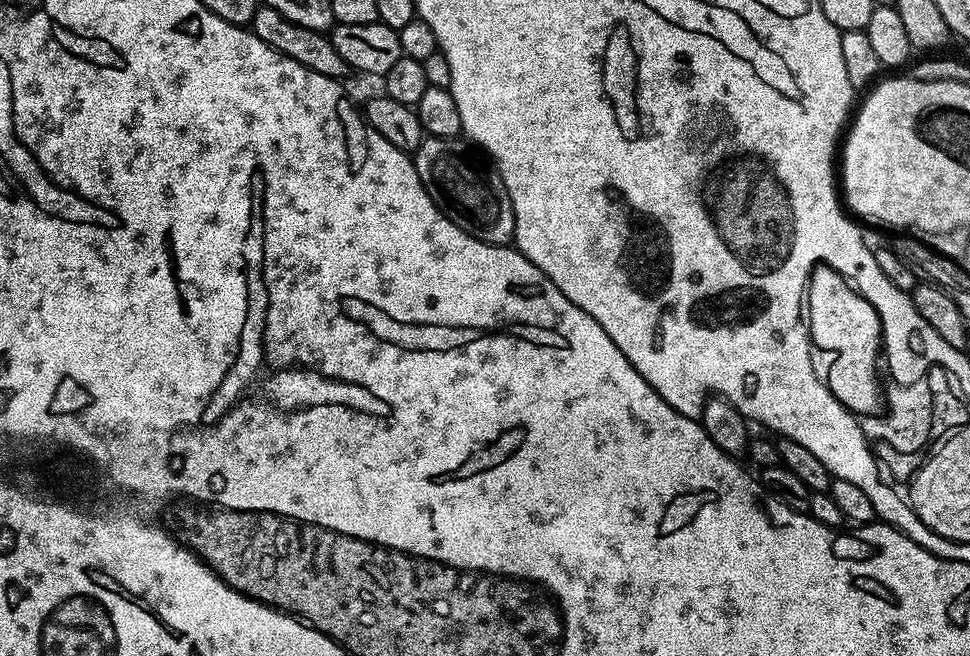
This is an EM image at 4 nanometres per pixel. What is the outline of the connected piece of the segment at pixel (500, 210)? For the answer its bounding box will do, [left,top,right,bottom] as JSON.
[414,135,514,244]

